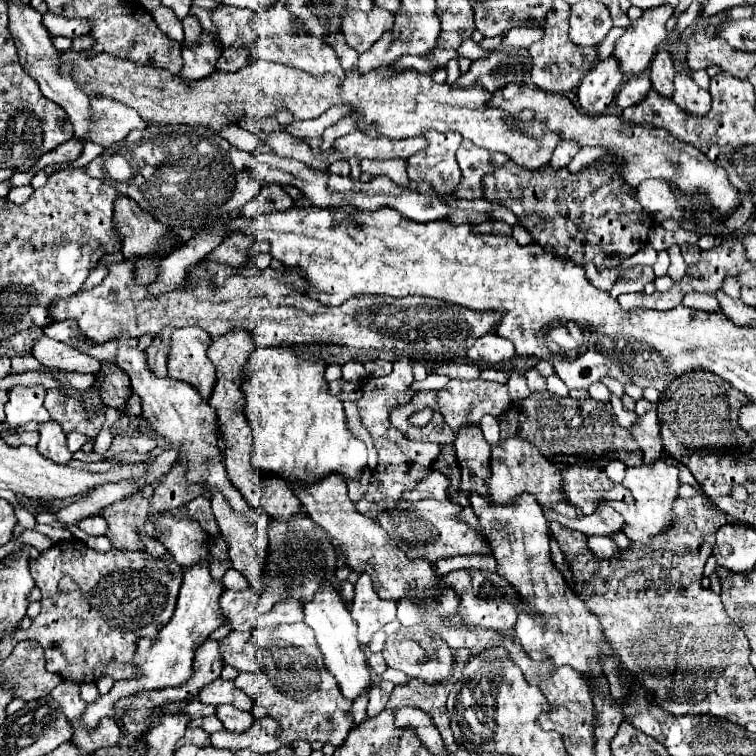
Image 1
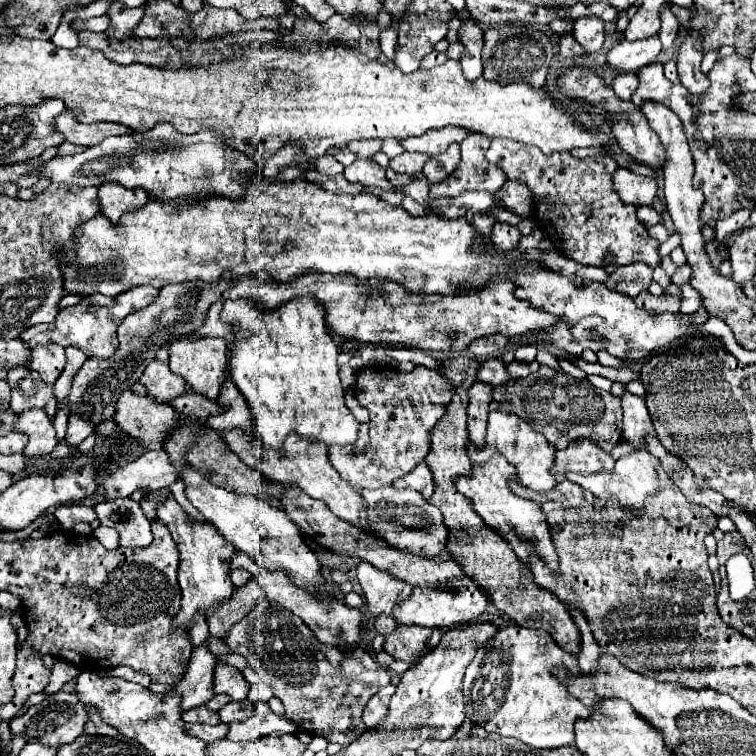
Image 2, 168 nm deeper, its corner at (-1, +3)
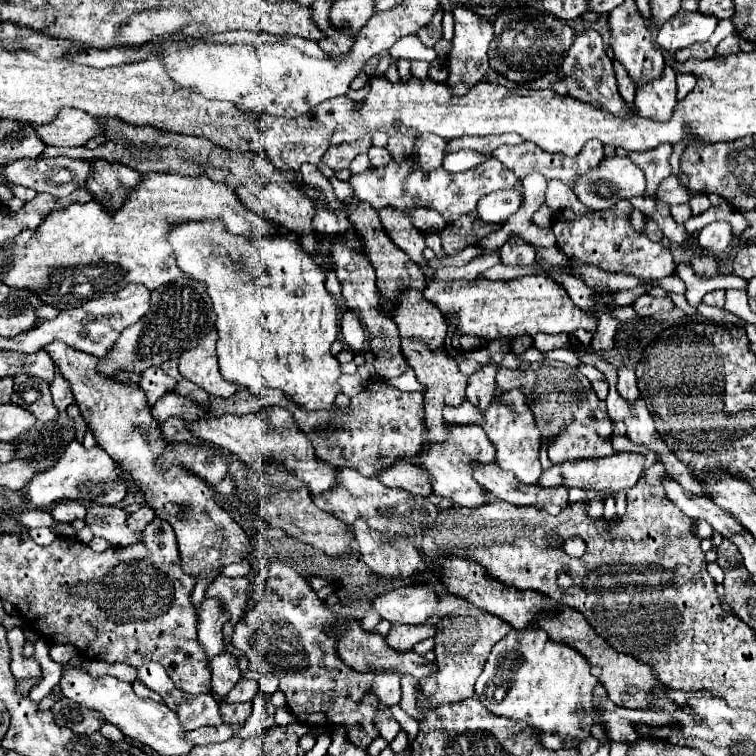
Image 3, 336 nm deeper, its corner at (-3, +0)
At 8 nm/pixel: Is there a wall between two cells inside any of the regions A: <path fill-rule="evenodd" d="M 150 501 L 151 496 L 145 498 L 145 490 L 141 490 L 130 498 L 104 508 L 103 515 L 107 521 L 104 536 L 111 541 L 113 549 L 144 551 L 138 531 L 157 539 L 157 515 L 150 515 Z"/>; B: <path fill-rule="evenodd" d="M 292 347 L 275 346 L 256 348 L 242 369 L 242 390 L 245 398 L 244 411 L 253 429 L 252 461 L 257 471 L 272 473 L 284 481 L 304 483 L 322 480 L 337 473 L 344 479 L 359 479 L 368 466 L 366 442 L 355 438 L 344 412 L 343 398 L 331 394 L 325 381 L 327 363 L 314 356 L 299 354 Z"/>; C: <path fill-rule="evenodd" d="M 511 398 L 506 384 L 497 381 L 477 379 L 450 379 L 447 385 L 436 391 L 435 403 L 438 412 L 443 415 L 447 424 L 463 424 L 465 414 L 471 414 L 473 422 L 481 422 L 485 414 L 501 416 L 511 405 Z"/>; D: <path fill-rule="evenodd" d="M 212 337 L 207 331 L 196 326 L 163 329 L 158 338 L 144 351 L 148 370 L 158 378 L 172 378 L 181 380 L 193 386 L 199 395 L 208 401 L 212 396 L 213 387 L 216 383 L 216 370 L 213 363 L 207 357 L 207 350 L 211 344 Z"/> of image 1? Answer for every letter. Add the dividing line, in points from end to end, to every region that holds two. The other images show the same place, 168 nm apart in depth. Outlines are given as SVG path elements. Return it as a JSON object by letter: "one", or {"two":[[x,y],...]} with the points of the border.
{"A":"one","B":"one","C":"one","D":{"two":[[173,329],[168,336],[169,353],[166,362],[168,376]]}}

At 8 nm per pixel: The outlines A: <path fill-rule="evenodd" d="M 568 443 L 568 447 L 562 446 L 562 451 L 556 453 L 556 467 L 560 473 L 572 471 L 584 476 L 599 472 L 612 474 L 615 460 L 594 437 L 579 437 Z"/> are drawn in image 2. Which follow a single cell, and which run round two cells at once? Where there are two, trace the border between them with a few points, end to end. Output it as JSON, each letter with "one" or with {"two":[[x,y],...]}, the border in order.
{"A":"one"}

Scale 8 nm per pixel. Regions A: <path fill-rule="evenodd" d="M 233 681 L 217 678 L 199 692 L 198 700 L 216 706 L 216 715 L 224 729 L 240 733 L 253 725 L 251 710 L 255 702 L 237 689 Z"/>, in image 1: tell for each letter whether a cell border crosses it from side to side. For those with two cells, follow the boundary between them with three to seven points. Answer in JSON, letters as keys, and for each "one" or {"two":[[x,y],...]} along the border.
{"A":{"two":[[216,706],[229,704],[250,712]]}}

